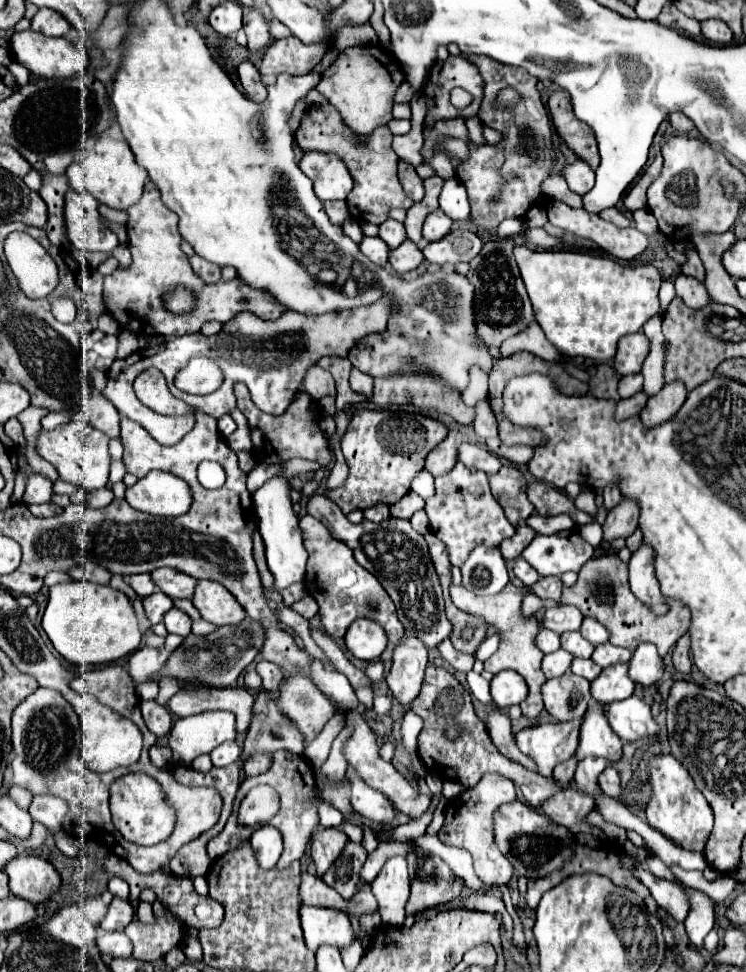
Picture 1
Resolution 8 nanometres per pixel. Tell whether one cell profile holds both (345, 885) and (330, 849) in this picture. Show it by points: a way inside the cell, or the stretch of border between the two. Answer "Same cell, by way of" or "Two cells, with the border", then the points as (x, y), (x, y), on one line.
Two cells, with the border (322, 878), (332, 866), (332, 863), (340, 856), (342, 849), (349, 840)

